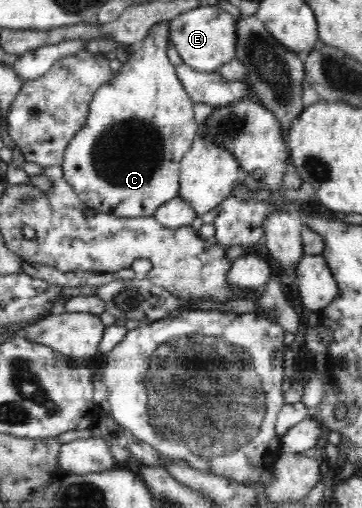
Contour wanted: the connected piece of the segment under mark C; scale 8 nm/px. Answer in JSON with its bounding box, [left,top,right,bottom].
[60,19,198,217]

